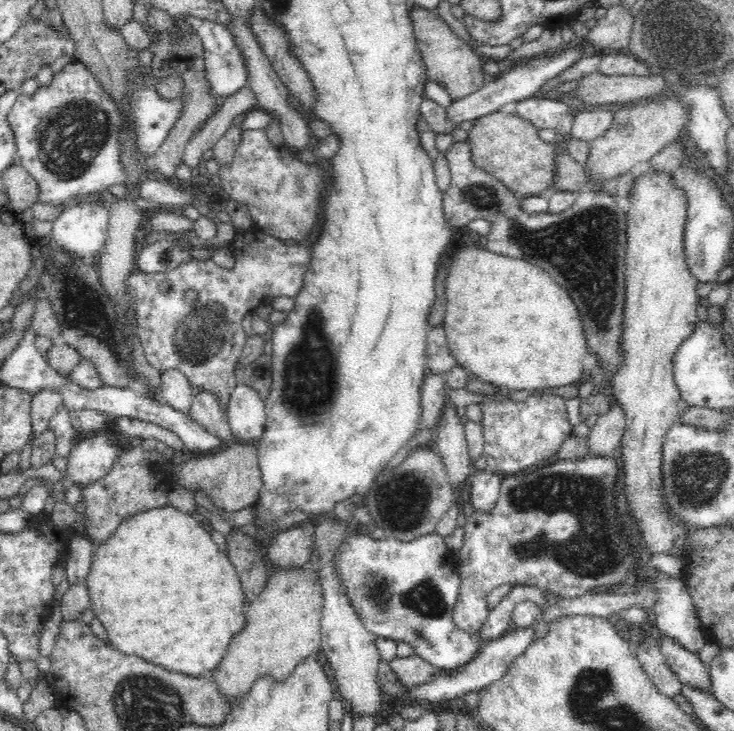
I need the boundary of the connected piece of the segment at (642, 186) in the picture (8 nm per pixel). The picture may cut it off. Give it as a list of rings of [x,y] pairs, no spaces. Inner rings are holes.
[[[648,170],[648,172],[642,172],[642,176],[638,176],[638,178],[636,178],[636,182],[634,182],[634,186],[632,186],[632,188],[634,188],[634,190],[632,190],[632,194],[630,194],[630,210],[626,210],[626,224],[627,224],[627,245],[625,248],[626,251],[626,256],[625,256],[625,264],[626,264],[626,278],[625,278],[625,283],[626,283],[626,296],[625,296],[625,302],[624,302],[624,318],[623,318],[623,339],[622,339],[622,344],[623,344],[623,352],[624,352],[624,363],[623,366],[619,368],[618,371],[616,371],[616,375],[612,378],[610,378],[611,381],[611,385],[612,385],[612,394],[614,395],[614,397],[616,397],[616,403],[620,403],[620,407],[622,407],[622,409],[624,409],[624,415],[626,415],[626,428],[624,430],[624,434],[622,437],[622,440],[620,442],[620,445],[622,446],[622,465],[624,466],[624,492],[623,495],[626,496],[626,500],[629,506],[629,510],[624,510],[624,511],[628,511],[628,519],[632,519],[632,527],[636,527],[636,534],[637,534],[637,538],[640,538],[641,542],[644,543],[644,548],[646,548],[646,552],[650,552],[651,556],[653,556],[654,554],[660,554],[660,553],[666,553],[666,554],[670,554],[672,556],[677,556],[679,558],[682,558],[682,555],[685,552],[685,542],[686,542],[686,536],[687,536],[687,532],[690,530],[690,528],[681,526],[681,523],[678,522],[673,522],[673,519],[670,518],[670,516],[668,514],[666,514],[666,511],[663,510],[663,503],[662,503],[662,498],[661,498],[661,490],[663,488],[661,488],[661,484],[662,484],[662,469],[661,469],[661,460],[662,460],[662,453],[663,453],[663,442],[664,442],[664,437],[665,437],[665,433],[667,432],[667,430],[676,422],[680,422],[679,421],[679,411],[678,411],[678,401],[681,399],[681,393],[679,392],[678,386],[676,385],[675,382],[675,355],[676,352],[678,351],[678,349],[680,348],[680,346],[684,343],[684,340],[687,340],[694,332],[697,326],[697,310],[696,308],[698,308],[698,299],[699,296],[698,294],[696,294],[696,284],[698,284],[698,281],[696,280],[696,277],[692,274],[692,272],[690,272],[690,269],[688,268],[687,265],[687,260],[685,252],[684,252],[684,226],[686,224],[686,220],[687,220],[687,208],[688,208],[688,201],[687,201],[687,192],[684,191],[684,189],[682,188],[682,186],[680,186],[680,184],[678,184],[678,182],[676,182],[676,180],[674,179],[674,176],[672,176],[671,173],[666,174],[666,172],[652,172],[652,170]]]

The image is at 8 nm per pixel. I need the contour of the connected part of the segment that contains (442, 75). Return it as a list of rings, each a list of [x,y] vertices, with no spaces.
[[[412,4],[410,6],[412,25],[414,25],[416,44],[422,60],[426,63],[428,80],[444,86],[452,101],[460,100],[476,92],[487,79],[482,69],[485,58],[460,39],[456,32],[440,17],[438,11],[430,11]]]

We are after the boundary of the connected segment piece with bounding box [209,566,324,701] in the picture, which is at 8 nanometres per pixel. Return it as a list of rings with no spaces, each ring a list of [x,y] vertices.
[[[306,566],[282,568],[269,576],[259,597],[245,607],[246,626],[232,640],[220,666],[209,673],[222,696],[237,701],[264,676],[284,682],[300,661],[321,651],[323,592],[320,579]]]

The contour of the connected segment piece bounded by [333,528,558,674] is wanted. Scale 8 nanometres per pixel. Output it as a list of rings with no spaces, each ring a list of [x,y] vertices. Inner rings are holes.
[[[364,528],[345,536],[333,556],[337,577],[345,588],[361,623],[374,636],[408,643],[413,654],[427,660],[438,670],[454,674],[479,655],[488,643],[508,633],[513,627],[513,610],[520,601],[532,601],[544,608],[558,603],[558,596],[546,589],[513,586],[511,592],[493,608],[476,630],[461,629],[455,621],[460,575],[457,553],[448,548],[445,538],[434,531],[411,541],[394,537],[374,539]]]

